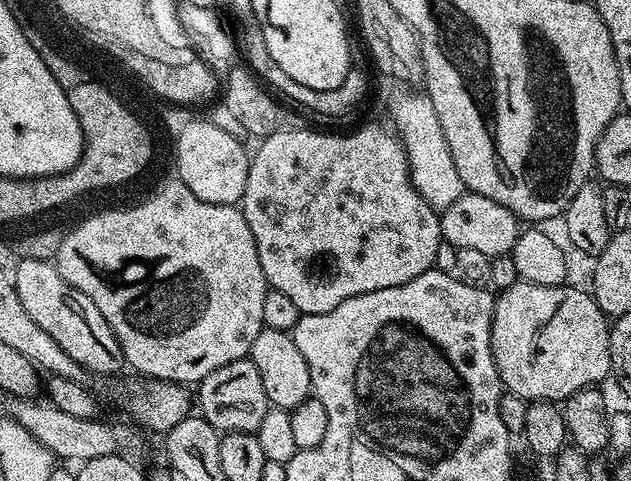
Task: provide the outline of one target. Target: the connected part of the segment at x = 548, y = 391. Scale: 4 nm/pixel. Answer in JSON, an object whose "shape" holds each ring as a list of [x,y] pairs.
{"shape":[[[518,280],[511,287],[500,290],[493,302],[493,318],[491,319],[491,351],[495,359],[495,367],[501,376],[502,386],[508,392],[519,395],[526,403],[531,401],[551,401],[564,403],[568,397],[575,395],[575,391],[600,386],[601,380],[610,376],[613,364],[611,363],[611,351],[609,350],[609,326],[607,314],[597,306],[597,302],[586,291],[573,289],[568,283],[564,285],[552,285],[543,287],[530,281]]]}

